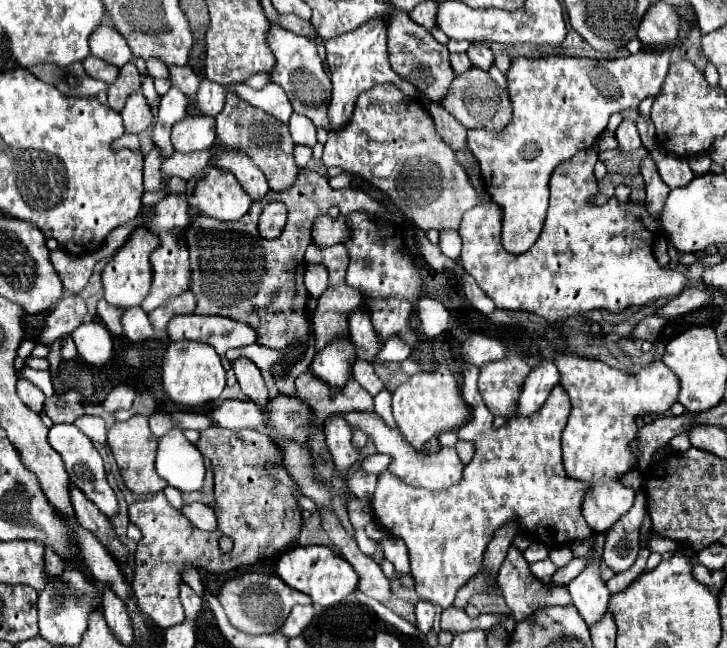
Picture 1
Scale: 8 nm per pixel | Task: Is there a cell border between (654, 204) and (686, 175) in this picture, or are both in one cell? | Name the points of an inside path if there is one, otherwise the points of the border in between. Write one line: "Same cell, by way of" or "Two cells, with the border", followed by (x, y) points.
Two cells, with the border (649, 156), (654, 161), (654, 164), (658, 169), (658, 174), (660, 174), (662, 180), (671, 189)

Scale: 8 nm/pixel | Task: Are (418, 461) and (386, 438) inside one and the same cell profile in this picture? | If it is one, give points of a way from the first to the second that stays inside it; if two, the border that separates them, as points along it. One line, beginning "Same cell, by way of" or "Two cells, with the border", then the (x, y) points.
Same cell, by way of (401, 455)

